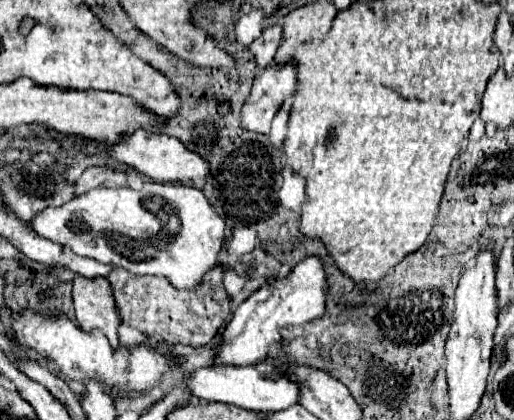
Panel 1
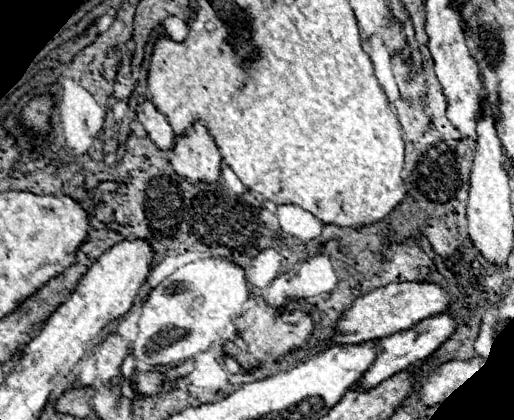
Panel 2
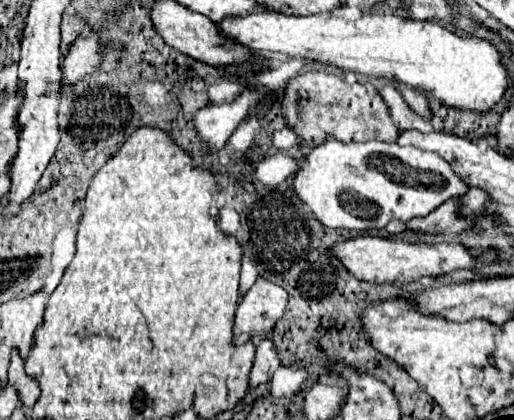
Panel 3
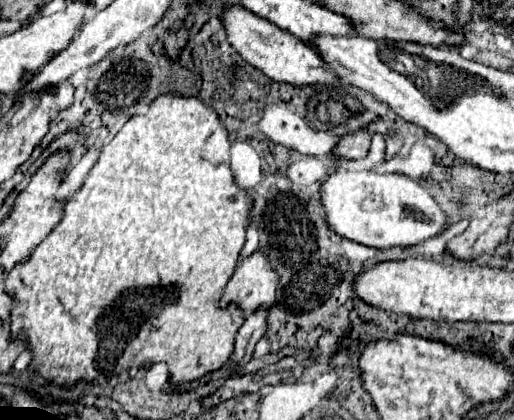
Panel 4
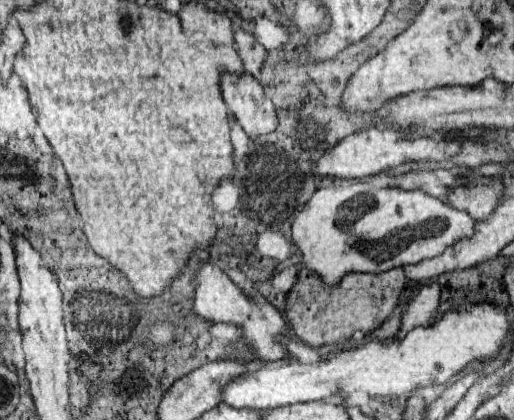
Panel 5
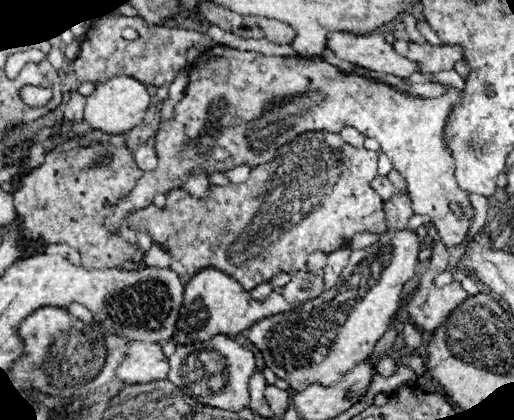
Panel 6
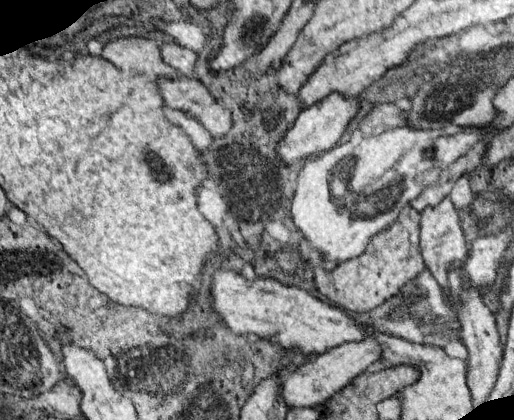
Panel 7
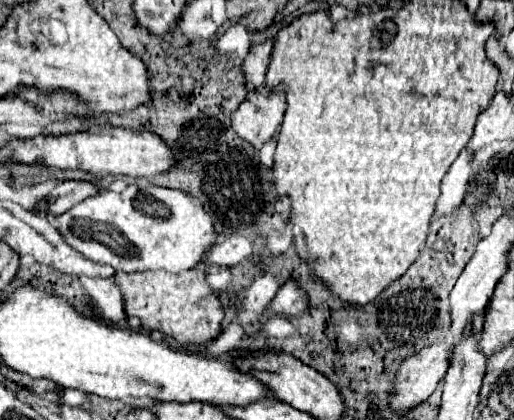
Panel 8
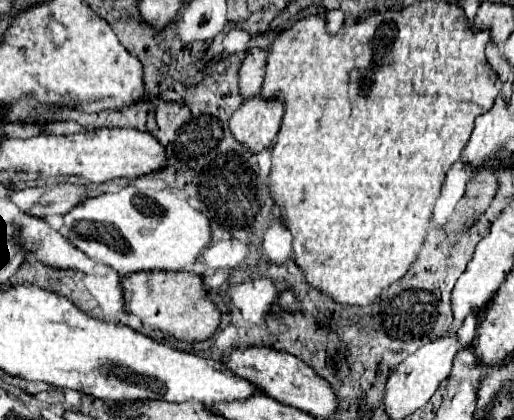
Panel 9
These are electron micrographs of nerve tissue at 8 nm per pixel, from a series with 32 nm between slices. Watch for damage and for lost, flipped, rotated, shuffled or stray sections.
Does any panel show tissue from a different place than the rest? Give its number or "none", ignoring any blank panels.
6

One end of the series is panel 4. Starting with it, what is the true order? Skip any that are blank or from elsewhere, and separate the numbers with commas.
4, 2, 9, 8, 3, 5, 1, 7

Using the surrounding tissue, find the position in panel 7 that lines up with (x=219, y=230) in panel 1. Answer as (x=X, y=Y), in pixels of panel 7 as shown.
(x=299, y=214)

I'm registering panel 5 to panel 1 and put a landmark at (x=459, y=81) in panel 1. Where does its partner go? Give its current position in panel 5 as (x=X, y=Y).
(x=54, y=81)

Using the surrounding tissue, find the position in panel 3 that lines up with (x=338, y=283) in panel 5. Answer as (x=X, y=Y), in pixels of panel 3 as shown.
(x=334, y=132)

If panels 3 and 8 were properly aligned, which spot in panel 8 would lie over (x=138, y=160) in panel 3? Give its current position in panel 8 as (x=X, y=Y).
(x=372, y=268)

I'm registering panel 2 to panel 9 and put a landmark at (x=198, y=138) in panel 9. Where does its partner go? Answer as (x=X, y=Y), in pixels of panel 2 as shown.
(x=164, y=203)

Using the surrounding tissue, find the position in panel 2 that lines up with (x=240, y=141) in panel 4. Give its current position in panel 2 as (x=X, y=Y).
(x=323, y=236)

